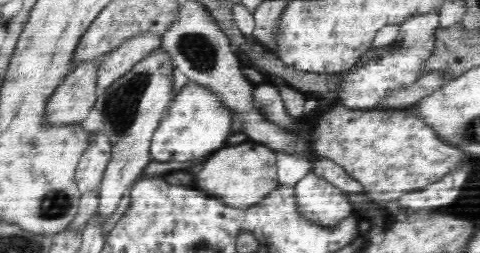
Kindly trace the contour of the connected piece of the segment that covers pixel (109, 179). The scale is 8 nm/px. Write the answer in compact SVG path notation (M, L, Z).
M160 46L147 57L143 57L137 65L133 65L133 69L127 71L123 77L119 77L113 85L97 94L94 107L103 115L103 131L111 142L111 158L102 177L98 195L97 212L104 221L111 219L127 189L152 161L149 147L155 130L170 107L174 68L175 65L167 50Z

